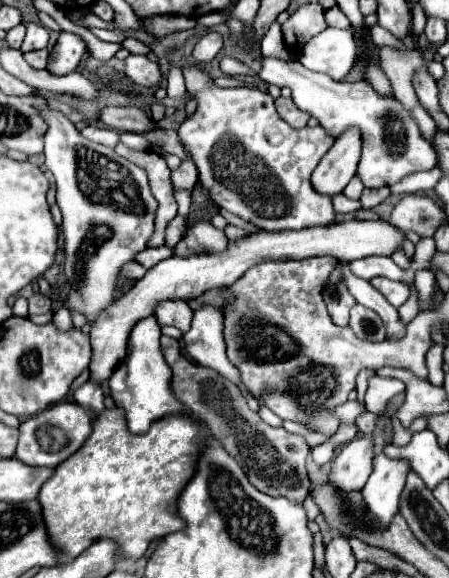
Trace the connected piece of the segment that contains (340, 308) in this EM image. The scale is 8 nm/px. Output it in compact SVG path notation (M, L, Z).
M343 280L337 284L325 284L323 288L323 300L327 304L327 312L333 318L337 326L347 326L349 322L349 310L355 304L355 298L351 298L351 292L347 286L343 286Z

